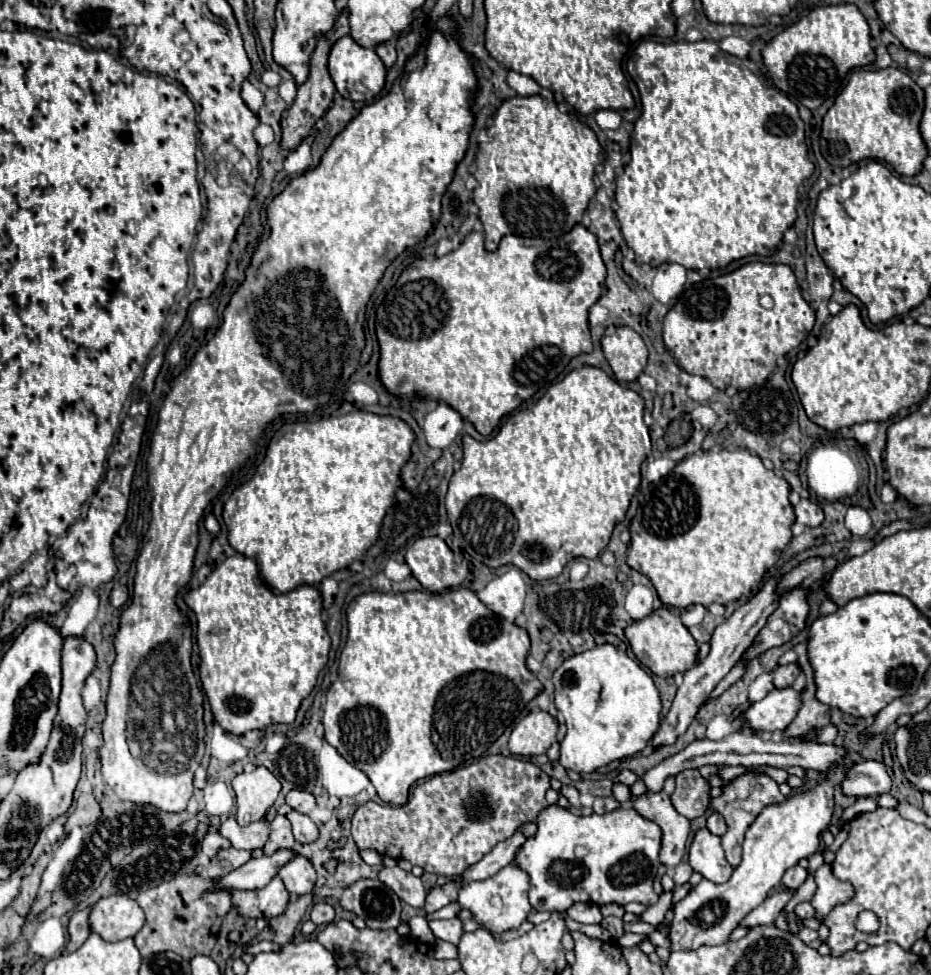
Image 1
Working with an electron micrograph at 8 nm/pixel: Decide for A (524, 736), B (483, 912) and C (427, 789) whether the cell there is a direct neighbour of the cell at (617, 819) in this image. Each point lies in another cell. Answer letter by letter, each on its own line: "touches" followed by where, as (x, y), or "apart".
A: apart
B: touches (529, 883)
C: touches (540, 811)

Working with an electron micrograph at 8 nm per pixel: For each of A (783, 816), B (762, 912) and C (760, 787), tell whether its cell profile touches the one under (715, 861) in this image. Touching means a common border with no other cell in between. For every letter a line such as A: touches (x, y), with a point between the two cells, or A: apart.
A: touches (720, 882)
B: apart
C: touches (724, 853)

